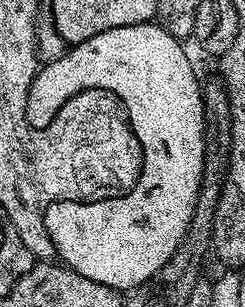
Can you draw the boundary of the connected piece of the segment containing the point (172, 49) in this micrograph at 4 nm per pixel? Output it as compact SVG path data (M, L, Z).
M146 23L143 25L128 25L127 27L115 27L117 33L112 33L112 31L103 31L105 37L100 37L100 35L95 35L97 41L87 39L83 43L66 48L64 56L60 57L55 61L46 62L37 72L32 83L32 87L29 89L29 95L26 103L26 111L23 114L24 120L28 123L28 126L32 129L42 129L47 127L47 123L51 123L51 119L57 117L59 109L57 105L61 106L61 101L65 100L65 96L69 96L69 93L77 93L77 89L85 89L85 85L110 85L114 86L114 89L124 96L126 102L131 103L131 97L135 99L135 95L129 95L131 89L125 89L123 85L141 85L141 103L135 101L133 105L134 112L132 116L139 119L140 117L145 117L145 133L143 132L143 160L146 166L154 167L153 165L158 165L161 168L161 185L165 189L170 189L173 193L156 193L153 190L154 186L150 183L142 183L141 189L137 189L137 193L134 193L133 200L127 200L126 202L120 202L118 199L115 203L106 204L105 211L107 211L107 217L109 221L85 221L85 225L77 223L77 221L57 221L55 217L55 209L43 209L45 215L45 226L47 227L47 235L51 235L51 243L55 243L57 248L57 257L60 258L64 264L68 265L69 268L74 269L79 275L83 275L87 279L95 279L95 283L103 283L107 287L116 289L118 291L128 291L134 289L137 285L142 285L147 279L151 279L151 275L155 275L155 271L159 271L159 267L163 267L163 263L167 263L167 259L171 259L171 255L175 255L175 251L179 247L179 243L185 237L185 229L179 227L179 229L133 229L133 208L138 209L137 217L141 221L145 221L149 217L148 209L149 205L157 205L157 209L161 213L165 213L169 209L169 205L173 209L185 209L193 210L197 205L197 195L198 190L196 188L189 189L189 184L193 184L193 187L200 186L201 184L201 168L205 162L205 116L203 115L203 103L201 102L201 94L203 92L202 82L199 80L197 82L197 73L193 70L193 65L189 62L189 57L185 54L185 49L180 40L170 35L165 29L162 29L160 24L157 23Z

